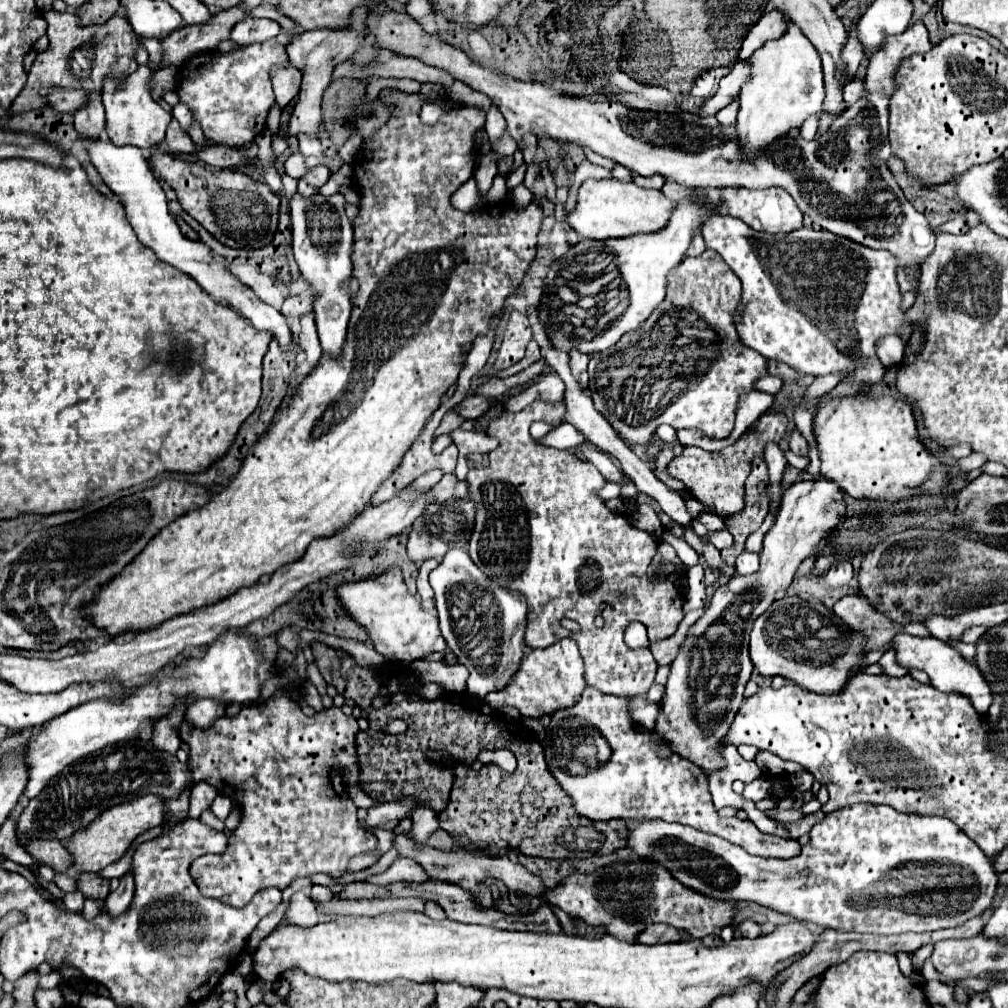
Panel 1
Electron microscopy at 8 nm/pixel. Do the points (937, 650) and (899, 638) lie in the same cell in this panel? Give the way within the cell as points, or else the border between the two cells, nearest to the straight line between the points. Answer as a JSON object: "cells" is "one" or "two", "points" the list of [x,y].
{"cells":"one","points":[[918,642]]}

